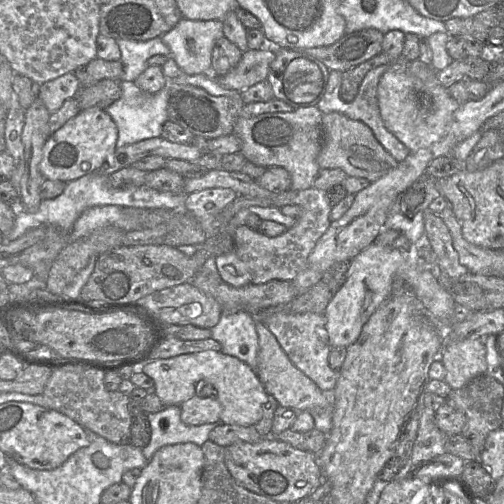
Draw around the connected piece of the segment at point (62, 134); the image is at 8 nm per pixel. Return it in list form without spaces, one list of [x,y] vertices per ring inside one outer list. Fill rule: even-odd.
[[[105,109],[79,111],[48,137],[43,147],[40,171],[44,179],[70,182],[97,171],[117,149],[118,130]]]

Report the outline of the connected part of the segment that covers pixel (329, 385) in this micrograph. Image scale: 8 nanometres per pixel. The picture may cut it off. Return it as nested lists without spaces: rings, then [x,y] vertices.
[[[276,312],[266,316],[261,321],[274,334],[290,361],[300,371],[310,378],[322,391],[333,391],[337,382],[337,371],[329,366],[329,354],[332,347],[325,327],[324,313],[305,312],[290,314]]]

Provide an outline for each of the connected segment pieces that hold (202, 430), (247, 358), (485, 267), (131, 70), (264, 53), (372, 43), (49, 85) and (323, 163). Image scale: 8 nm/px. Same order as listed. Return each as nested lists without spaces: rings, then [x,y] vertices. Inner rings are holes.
[[[168,405],[163,410],[146,414],[151,427],[149,443],[142,448],[142,453],[149,461],[161,447],[179,443],[194,443],[202,446],[209,440],[209,434],[218,423],[186,425],[181,420],[181,408]]]
[[[245,311],[222,312],[217,324],[212,327],[211,338],[221,345],[221,351],[234,356],[255,370],[258,354],[258,335],[255,329],[255,316]]]
[[[450,204],[444,208],[439,216],[451,233],[453,246],[458,252],[460,263],[473,274],[489,274],[489,268],[492,266],[498,251],[481,248],[468,242],[462,234],[461,225]]]
[[[156,37],[146,41],[116,39],[121,51],[120,62],[123,65],[122,81],[134,82],[148,67],[148,59],[154,55],[164,55],[172,58],[170,48]]]
[[[259,49],[242,53],[241,60],[228,73],[215,76],[218,83],[226,89],[241,92],[254,84],[267,80],[270,64],[275,59],[276,50]]]
[[[368,28],[345,34],[329,46],[299,51],[321,61],[330,71],[345,72],[380,54],[384,35],[377,29]]]
[[[73,72],[40,85],[38,98],[42,100],[50,114],[58,111],[64,102],[75,97],[81,89]]]
[[[339,112],[322,115],[323,144],[317,157],[320,169],[342,169],[347,176],[363,177],[375,182],[397,168],[399,162],[382,146],[365,123]]]

